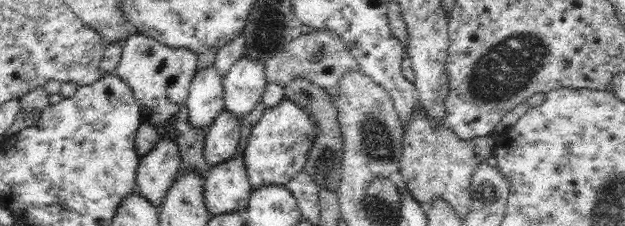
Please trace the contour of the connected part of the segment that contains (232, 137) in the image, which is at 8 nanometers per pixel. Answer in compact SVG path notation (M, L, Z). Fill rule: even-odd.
M226 107L208 126L203 154L212 166L230 160L238 153L240 126L241 121Z

